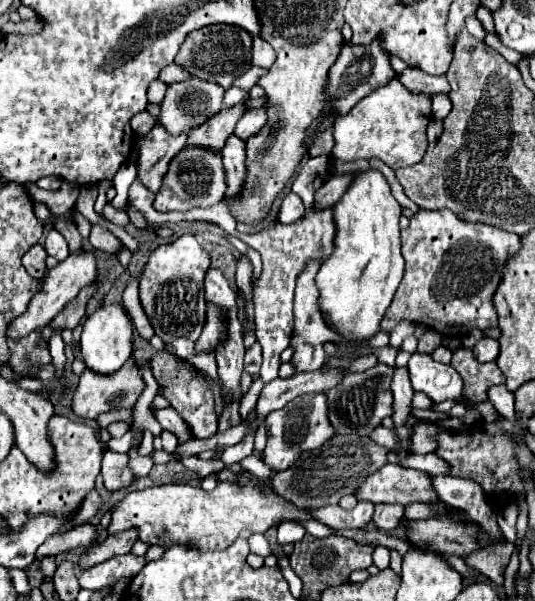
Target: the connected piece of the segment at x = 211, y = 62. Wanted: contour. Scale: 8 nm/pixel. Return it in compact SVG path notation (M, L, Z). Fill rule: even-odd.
M225 23L209 25L187 35L175 57L175 63L187 69L187 73L193 77L213 81L229 89L233 81L251 67L251 47L253 47L253 37L245 29Z

